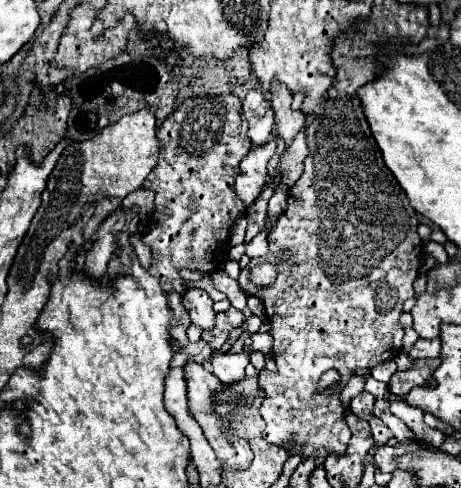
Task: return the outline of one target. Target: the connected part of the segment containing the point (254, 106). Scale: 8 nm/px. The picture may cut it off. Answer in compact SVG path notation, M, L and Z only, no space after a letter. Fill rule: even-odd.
M258 88L248 90L246 98L242 100L242 106L244 106L242 114L248 120L248 136L252 144L256 146L256 144L268 142L268 138L272 136L274 114L268 102L264 102L264 94Z

